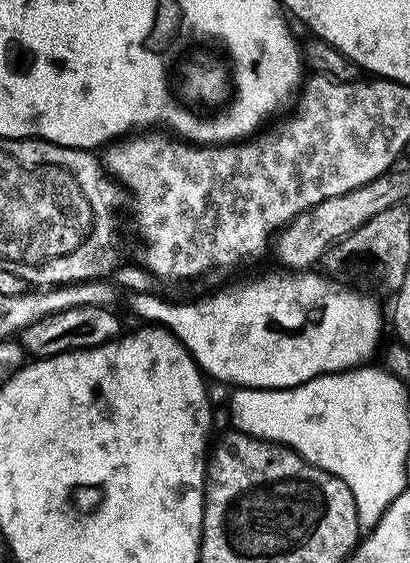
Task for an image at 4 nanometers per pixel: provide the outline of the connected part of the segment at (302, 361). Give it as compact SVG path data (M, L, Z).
M280 271L281 273L265 273L246 285L237 285L234 289L221 289L210 297L201 297L198 301L189 301L186 305L172 305L169 301L160 301L157 293L134 293L129 297L129 309L145 323L156 323L169 329L179 340L185 344L187 351L197 362L202 374L214 377L217 381L226 381L229 387L243 389L290 389L296 385L307 383L311 379L321 376L322 373L341 373L344 369L356 369L366 363L372 362L373 352L377 349L377 340L381 337L381 305L373 297L364 297L356 293L356 288L330 279L317 271Z

